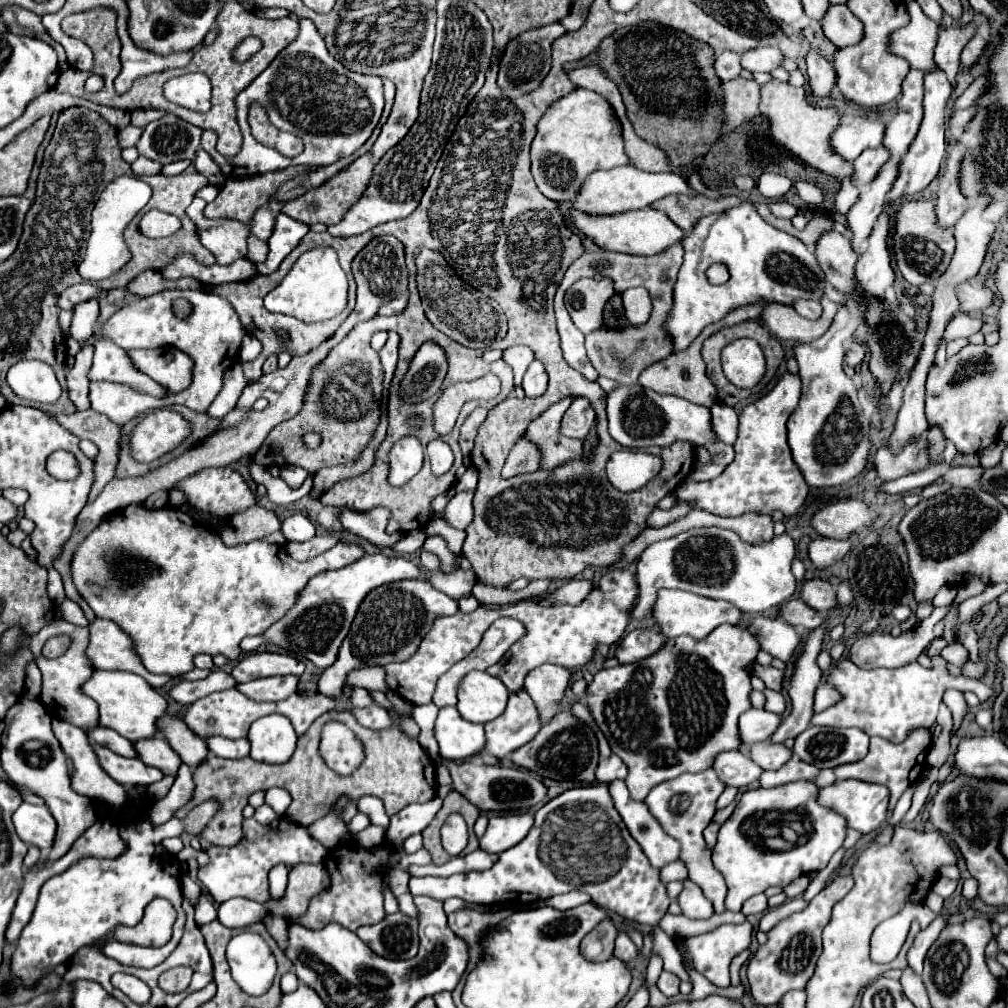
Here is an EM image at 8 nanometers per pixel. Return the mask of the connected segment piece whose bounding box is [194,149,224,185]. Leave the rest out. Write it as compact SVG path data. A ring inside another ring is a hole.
M204 149L198 151L198 159L194 161L194 167L196 167L198 173L202 173L212 185L222 185L222 183L224 183L224 175L222 175L220 167L214 163L214 159L212 159Z

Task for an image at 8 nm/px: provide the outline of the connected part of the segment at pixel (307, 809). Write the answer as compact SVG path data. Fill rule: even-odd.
M352 711L338 713L338 721L348 725L354 731L354 735L364 743L364 747L366 747L364 761L350 775L338 775L336 771L332 771L320 755L320 735L322 735L322 727L330 721L328 717L330 717L328 713L320 715L310 725L310 729L298 737L298 747L296 747L294 755L290 757L290 761L286 761L282 765L258 763L252 757L228 761L228 759L220 759L216 755L208 755L200 765L196 765L192 769L194 795L184 807L180 807L174 813L174 817L184 817L192 807L202 803L204 799L220 799L222 811L216 815L214 821L210 821L210 827L206 827L202 837L206 841L210 841L212 845L234 847L242 839L242 809L246 807L248 797L256 791L266 791L270 787L282 787L292 795L292 804L285 816L294 823L302 823L302 825L310 825L316 819L324 817L330 811L330 805L340 795L352 797L352 803L348 805L348 809L342 815L342 819L346 819L346 821L350 821L356 815L356 801L362 795L380 797L384 801L388 815L398 813L402 807L406 807L410 803L426 803L436 795L436 791L434 791L436 767L432 765L432 761L420 747L420 743L410 739L395 722L385 730L366 729L360 723L356 723L356 717L352 715ZM318 807L322 807L322 811L318 811Z

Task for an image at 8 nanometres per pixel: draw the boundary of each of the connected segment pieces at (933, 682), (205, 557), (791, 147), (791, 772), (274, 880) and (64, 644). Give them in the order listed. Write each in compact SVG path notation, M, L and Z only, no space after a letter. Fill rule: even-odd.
M940 656L930 658L933 667L926 669L919 663L910 663L900 669L860 669L848 659L840 659L826 677L826 683L840 691L842 699L832 707L816 713L812 725L828 727L858 727L864 733L884 737L892 743L902 743L914 729L930 729L936 723L938 707L946 689L957 689L961 692L971 691L978 695L980 701L986 701L992 695L992 689L976 679L964 675L950 675L948 663Z
M133 504L122 512L110 515L108 521L102 521L76 547L70 563L70 575L78 593L86 599L96 617L118 623L130 635L136 655L150 673L178 679L194 669L192 659L198 653L222 653L228 659L238 659L242 653L242 637L260 635L270 623L274 623L274 619L280 619L296 603L298 591L310 577L354 563L364 553L364 547L354 541L340 541L332 549L308 561L296 561L282 545L266 541L226 547L220 543L217 533L211 528L208 531L188 513L182 511L180 519L180 509L176 507L148 509L143 504ZM116 583L138 583L138 587L116 591Z
M772 79L764 85L760 85L760 113L770 121L770 133L772 137L784 145L792 155L796 155L802 163L834 177L850 177L852 163L846 163L844 159L838 159L838 155L832 155L828 149L830 131L838 125L838 111L834 107L816 107L808 101L806 91L802 87L794 87L788 81Z
M792 755L788 763L784 763L780 769L776 771L764 771L760 775L760 785L762 787L776 787L782 783L790 783L790 781L810 781L812 777L816 777L818 769L814 765L802 763L798 759L798 755Z
M278 865L274 867L274 871L270 871L270 893L272 899L282 899L288 882L289 869L286 865Z
M60 635L60 637L52 637L46 645L44 645L44 655L46 658L56 658L62 655L62 651L66 651L68 649L68 645L70 645L70 639L68 637L64 637L64 635Z

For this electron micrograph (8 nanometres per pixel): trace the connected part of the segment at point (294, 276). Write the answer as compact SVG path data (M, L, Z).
M324 245L298 257L284 281L264 297L264 306L272 313L292 315L304 323L314 323L338 315L346 307L346 293L348 279L338 263L338 253Z

